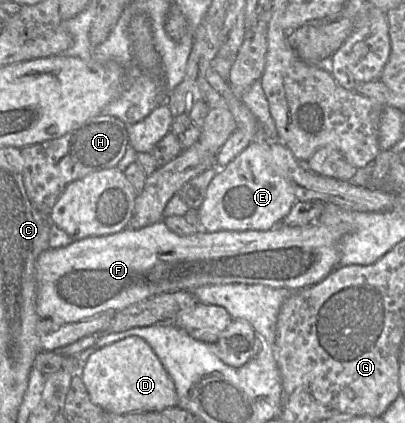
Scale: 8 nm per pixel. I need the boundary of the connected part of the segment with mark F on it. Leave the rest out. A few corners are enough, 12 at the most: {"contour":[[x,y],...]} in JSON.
{"contour":[[161,220],[49,248],[41,319],[70,323],[211,284],[298,290],[347,223]]}

